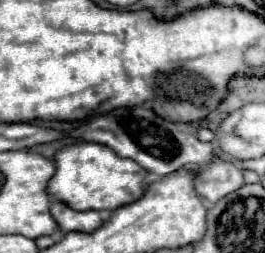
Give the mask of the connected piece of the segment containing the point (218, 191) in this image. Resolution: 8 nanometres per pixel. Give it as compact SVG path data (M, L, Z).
M223 156L213 160L201 174L195 178L195 190L199 196L209 200L211 204L219 202L219 198L225 198L231 194L231 190L239 190L243 186L243 170L225 160Z

